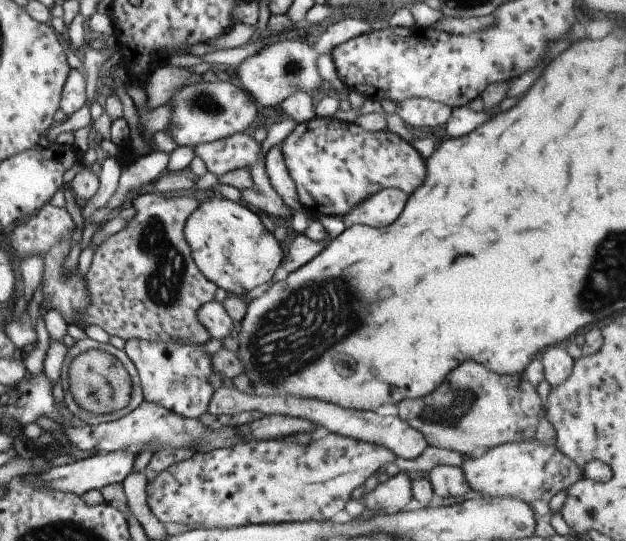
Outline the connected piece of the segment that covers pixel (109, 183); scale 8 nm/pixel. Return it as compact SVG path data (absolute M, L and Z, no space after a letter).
M103 156L100 160L101 168L99 173L99 186L97 192L87 202L81 211L81 218L84 226L88 216L97 208L104 206L117 188L119 181L120 166L115 162L113 157Z

